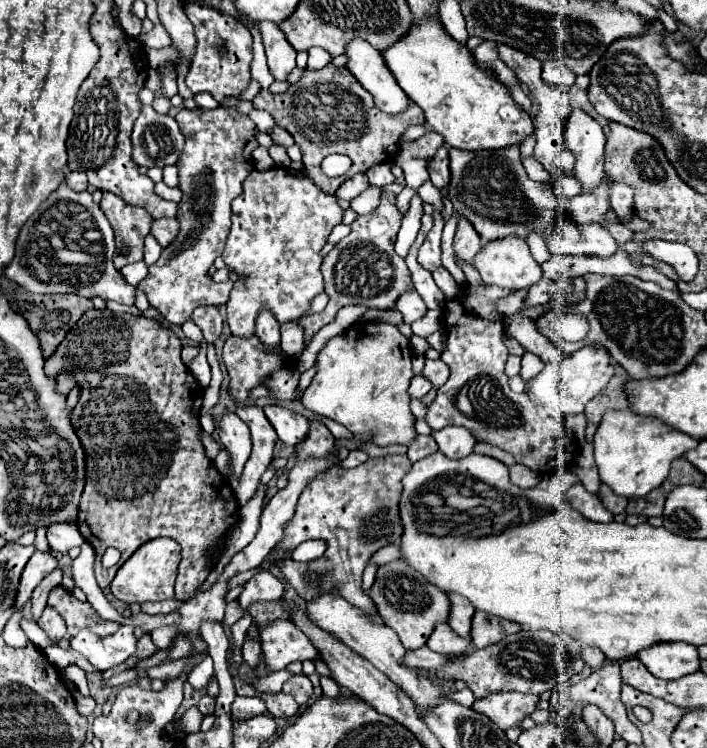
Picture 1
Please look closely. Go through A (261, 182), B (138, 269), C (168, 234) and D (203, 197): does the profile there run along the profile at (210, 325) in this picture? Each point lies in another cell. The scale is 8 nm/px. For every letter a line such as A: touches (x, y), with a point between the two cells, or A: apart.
A: touches (224, 317)
B: apart
C: apart
D: touches (201, 305)

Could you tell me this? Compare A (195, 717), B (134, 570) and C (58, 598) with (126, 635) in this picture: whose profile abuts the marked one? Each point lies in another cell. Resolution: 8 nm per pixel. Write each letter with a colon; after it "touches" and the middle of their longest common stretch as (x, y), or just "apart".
A: apart
B: apart
C: touches (95, 632)

